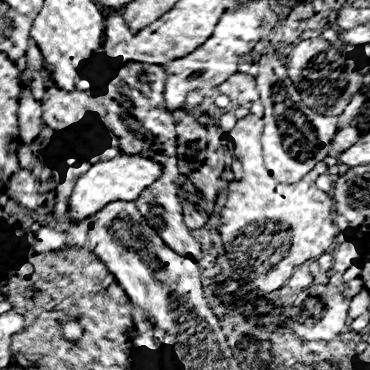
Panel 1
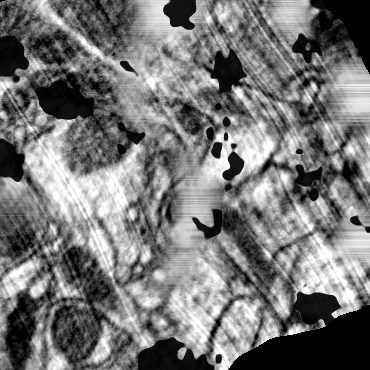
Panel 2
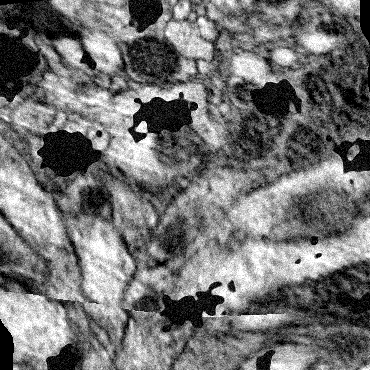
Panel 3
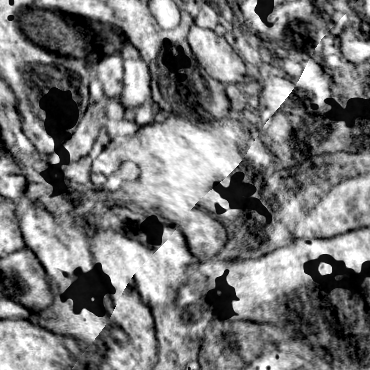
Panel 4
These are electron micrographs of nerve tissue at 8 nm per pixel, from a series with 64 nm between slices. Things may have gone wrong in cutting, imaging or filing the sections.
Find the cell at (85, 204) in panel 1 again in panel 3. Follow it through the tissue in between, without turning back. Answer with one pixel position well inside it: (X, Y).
(107, 269)

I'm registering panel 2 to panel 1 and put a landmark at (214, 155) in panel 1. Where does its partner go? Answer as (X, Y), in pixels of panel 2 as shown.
(153, 216)

